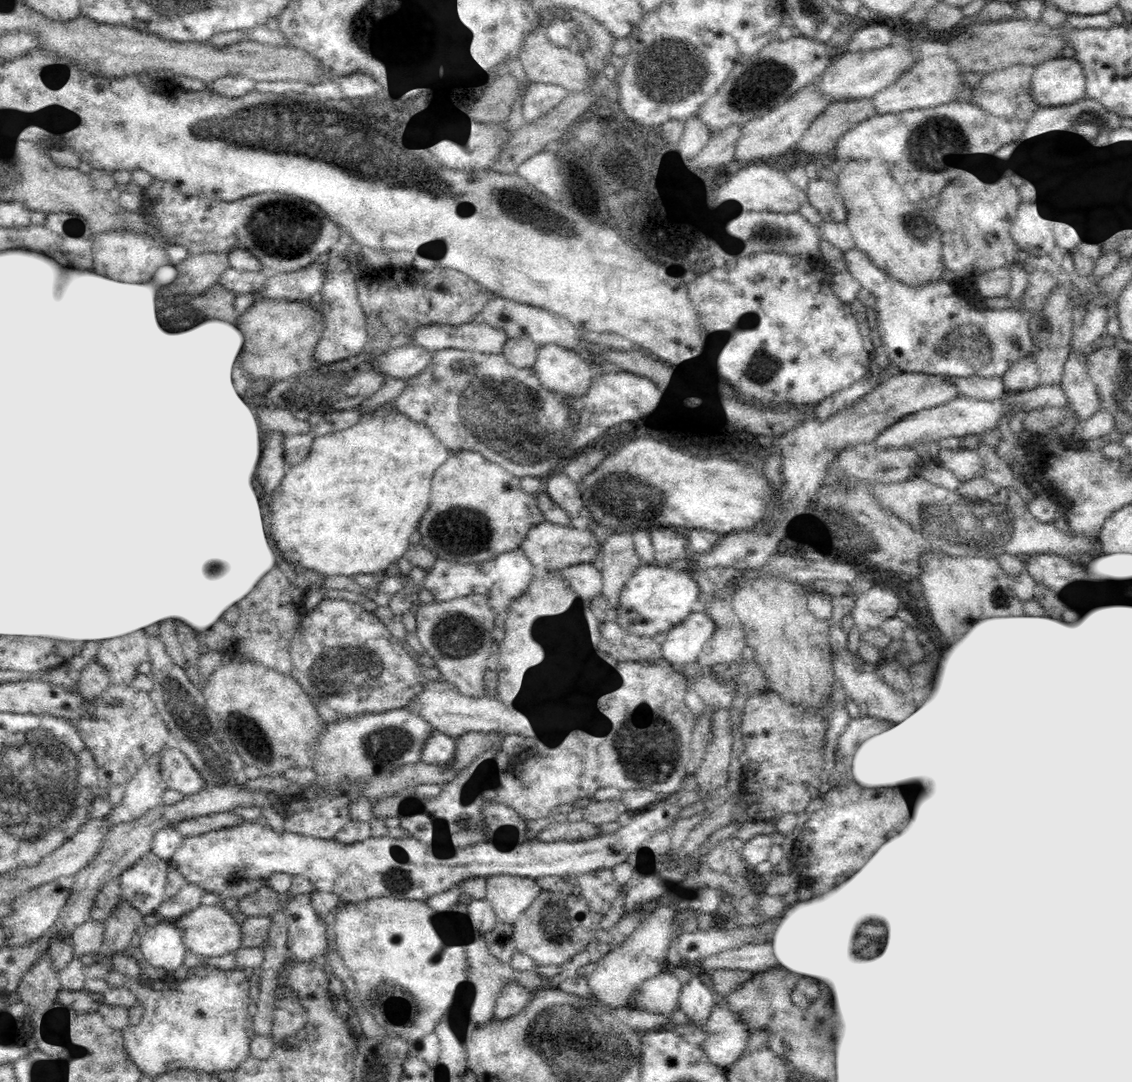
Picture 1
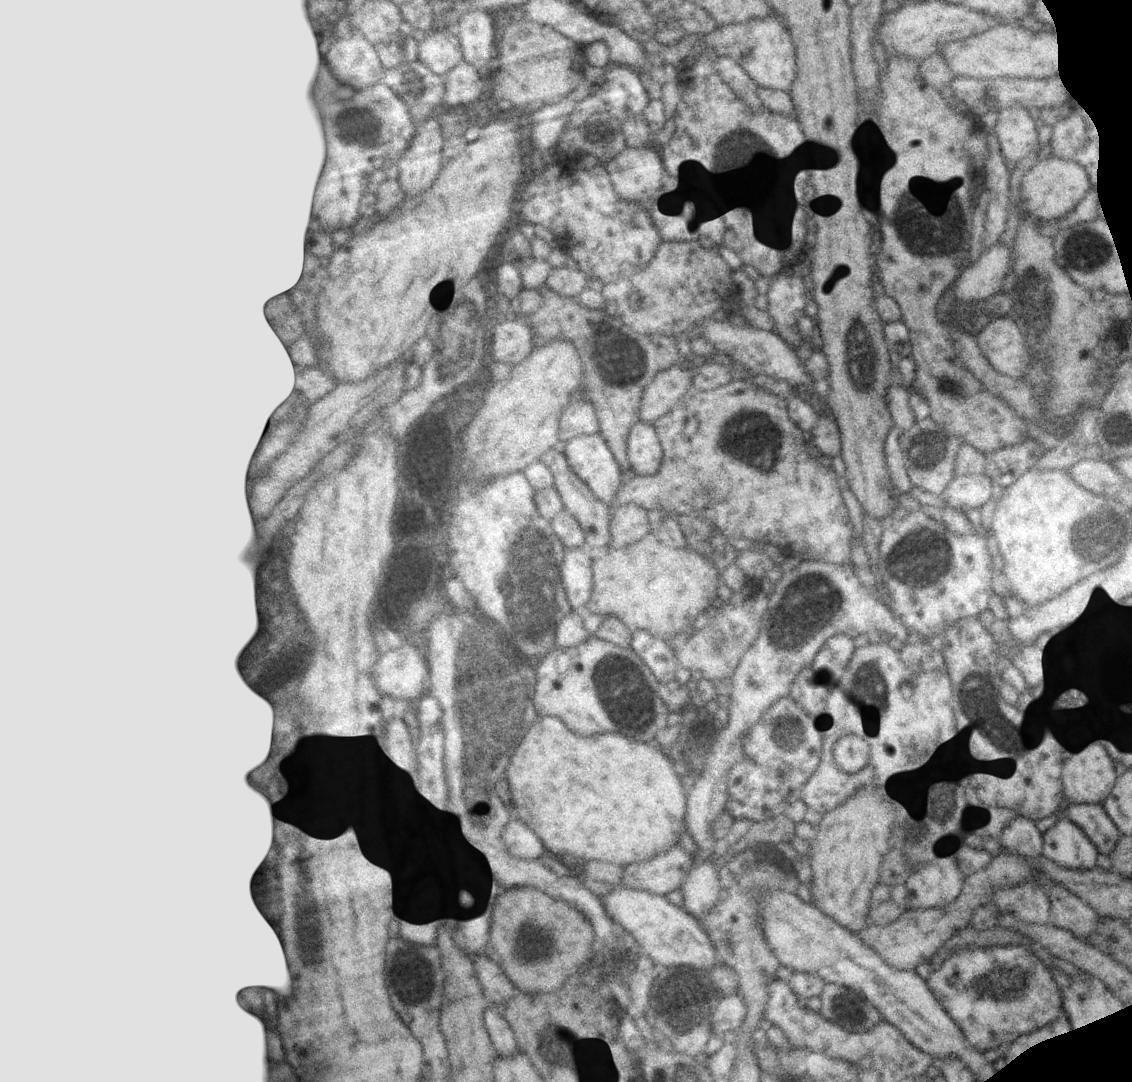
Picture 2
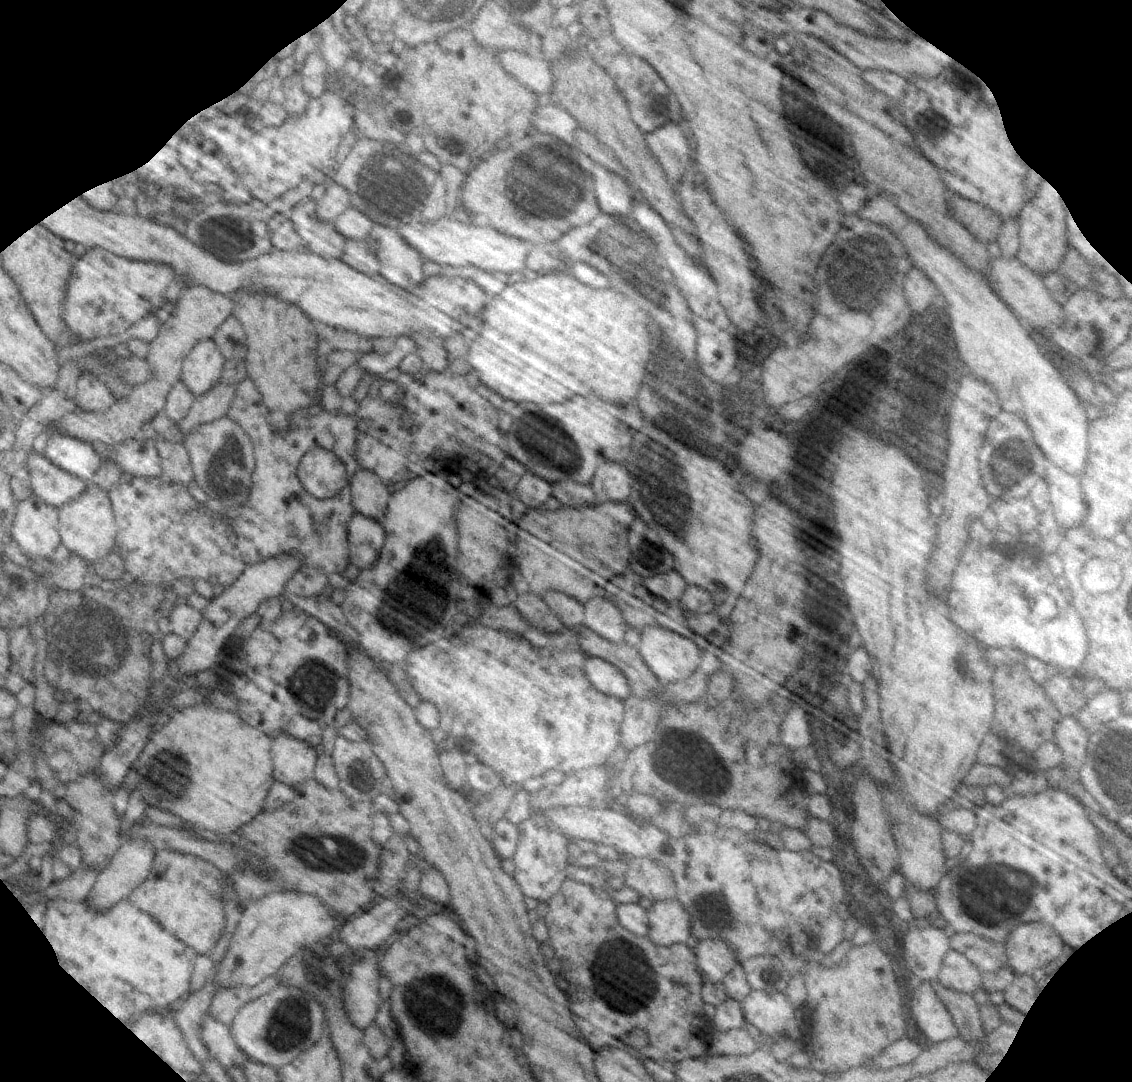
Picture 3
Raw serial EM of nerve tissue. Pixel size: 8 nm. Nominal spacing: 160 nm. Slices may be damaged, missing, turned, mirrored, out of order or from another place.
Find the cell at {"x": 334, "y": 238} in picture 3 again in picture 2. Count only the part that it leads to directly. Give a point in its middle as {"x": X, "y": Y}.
{"x": 883, "y": 1047}

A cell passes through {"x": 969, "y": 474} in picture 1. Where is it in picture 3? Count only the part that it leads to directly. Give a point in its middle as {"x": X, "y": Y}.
{"x": 1038, "y": 858}

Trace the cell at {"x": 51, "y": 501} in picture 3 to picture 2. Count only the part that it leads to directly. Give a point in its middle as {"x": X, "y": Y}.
{"x": 1092, "y": 818}

